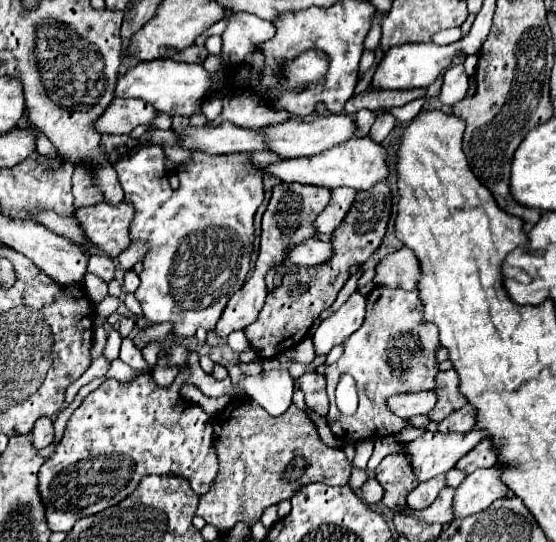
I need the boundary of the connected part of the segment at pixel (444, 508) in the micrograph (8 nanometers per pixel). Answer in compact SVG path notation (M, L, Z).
M442 488L438 498L432 502L432 506L424 508L424 510L414 510L410 506L404 506L404 510L398 508L398 512L404 512L404 514L412 514L414 518L420 518L424 522L438 522L438 524L446 524L446 522L452 522L452 496L454 496L454 490L452 488Z

